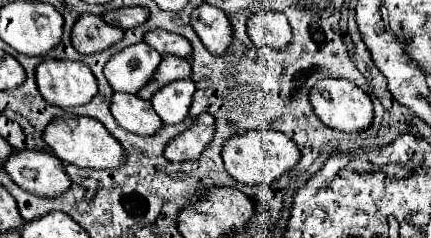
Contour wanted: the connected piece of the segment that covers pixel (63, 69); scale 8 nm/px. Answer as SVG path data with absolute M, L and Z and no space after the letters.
M43 60L35 78L43 100L59 108L85 106L97 94L97 78L81 62Z

